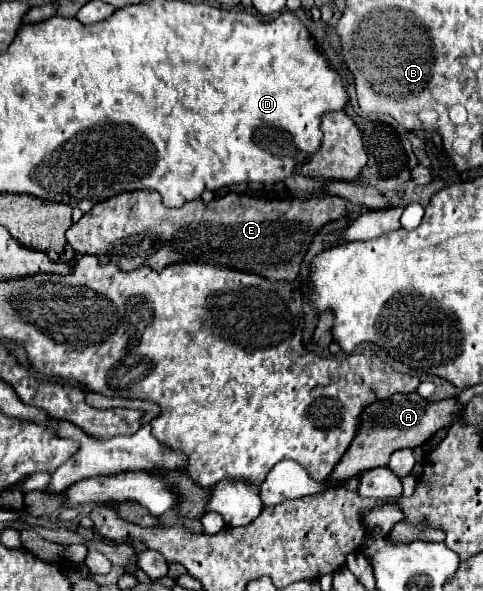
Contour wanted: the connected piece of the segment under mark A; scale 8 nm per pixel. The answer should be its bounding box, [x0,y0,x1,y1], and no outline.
[326,393,462,483]

